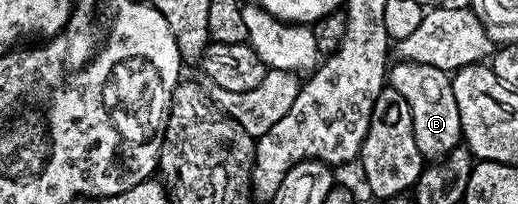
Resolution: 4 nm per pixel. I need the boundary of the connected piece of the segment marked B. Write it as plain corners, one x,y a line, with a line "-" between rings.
401,60
391,66
388,77
391,86
399,90
410,105
414,139
419,152
426,159
434,159
439,156
438,153
448,155
457,150
463,135
451,74
432,65

